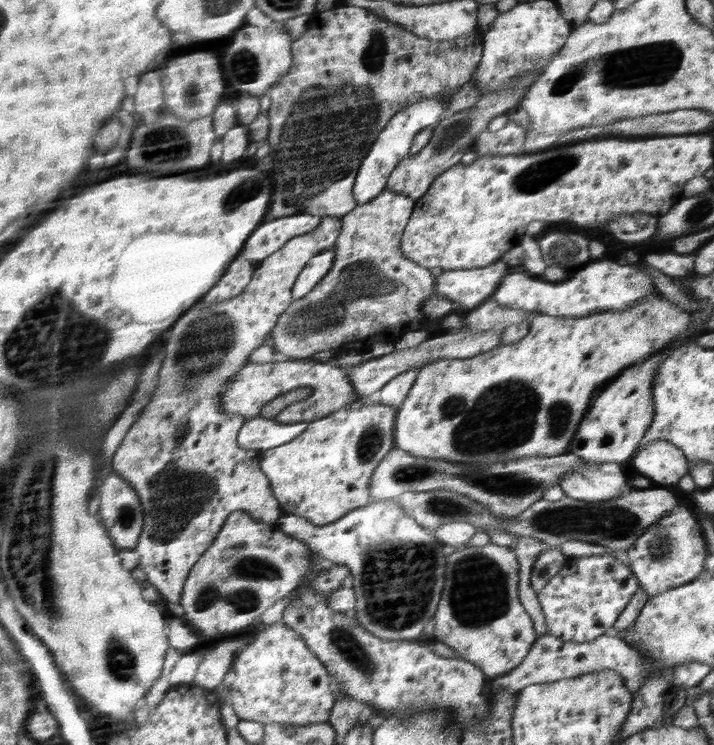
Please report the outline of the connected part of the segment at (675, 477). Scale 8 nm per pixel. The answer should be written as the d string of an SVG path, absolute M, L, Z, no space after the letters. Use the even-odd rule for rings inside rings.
M658 439L640 448L632 464L636 474L644 475L654 485L672 488L689 474L690 463L678 446L666 439Z

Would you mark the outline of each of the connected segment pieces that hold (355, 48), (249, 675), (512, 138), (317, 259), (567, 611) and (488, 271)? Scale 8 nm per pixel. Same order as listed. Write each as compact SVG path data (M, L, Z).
M337 3L325 11L314 11L309 20L309 26L293 42L292 48L292 66L290 71L278 80L265 92L264 100L269 106L268 117L270 122L268 142L272 156L273 166L270 169L270 175L274 181L274 198L270 202L270 210L266 212L265 220L274 220L284 218L286 216L294 216L300 214L311 214L312 216L335 216L342 217L353 211L357 206L357 198L353 192L353 186L356 183L357 172L361 168L365 157L372 150L373 143L377 141L377 137L381 135L384 128L388 126L389 120L393 118L397 112L408 108L412 104L422 102L422 100L430 98L451 98L458 92L462 84L472 79L474 71L484 57L483 38L480 37L478 30L472 31L470 35L458 37L456 39L448 39L442 41L433 41L428 37L419 37L416 33L408 31L404 25L388 21L383 17L378 17L368 10L368 8Z
M281 620L260 626L250 636L246 648L238 652L231 668L227 702L242 719L258 721L264 726L270 723L328 723L336 701L331 682L329 670L314 652L310 652L302 636Z
M508 120L497 132L484 131L477 137L476 154L480 156L506 156L522 153L525 143L525 128L520 123Z
M332 249L322 250L320 254L316 254L314 258L310 258L308 264L305 264L302 272L298 274L294 286L292 286L290 292L292 299L301 299L310 290L314 290L314 286L328 274L328 268L334 266L334 260L336 260L336 253Z
M572 556L564 566L538 591L542 615L548 634L563 641L590 641L604 635L606 628L617 622L627 608L630 599L637 594L640 581L630 568L628 561L614 556Z
M498 260L484 268L437 270L435 273L434 293L447 296L460 310L468 310L486 303L486 298L497 292L500 280L506 276L506 263Z

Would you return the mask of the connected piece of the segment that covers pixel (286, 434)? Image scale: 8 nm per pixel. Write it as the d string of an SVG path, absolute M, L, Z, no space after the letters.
M252 417L242 424L236 443L240 448L264 452L294 440L305 428L308 428L307 422L284 424L269 417Z

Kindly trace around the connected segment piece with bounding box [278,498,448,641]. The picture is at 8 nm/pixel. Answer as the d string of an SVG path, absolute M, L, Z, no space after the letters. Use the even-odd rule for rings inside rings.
M396 498L370 502L324 526L314 525L298 515L288 515L278 520L278 527L300 538L326 564L334 562L350 567L356 594L352 614L374 636L382 640L414 640L436 615L440 592L445 588L448 556L432 554L444 554L444 544L434 538L432 529L424 528L408 516Z

